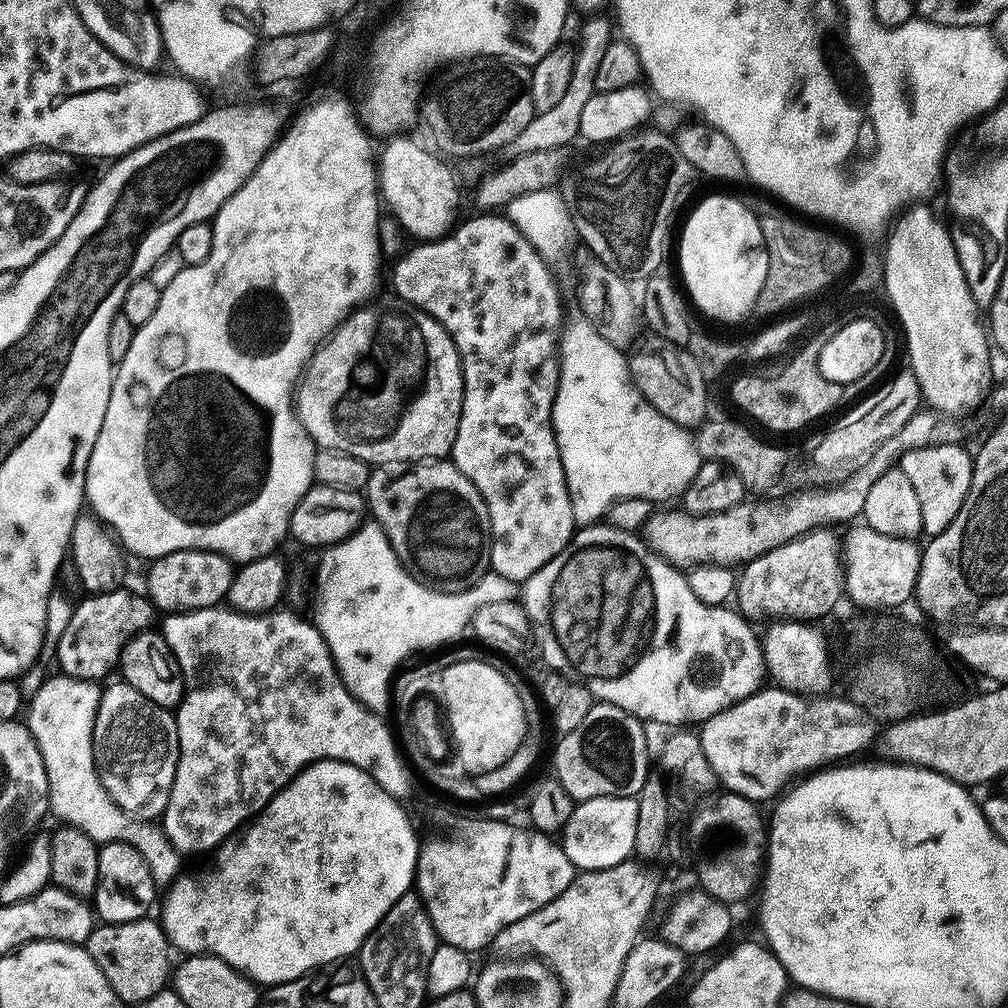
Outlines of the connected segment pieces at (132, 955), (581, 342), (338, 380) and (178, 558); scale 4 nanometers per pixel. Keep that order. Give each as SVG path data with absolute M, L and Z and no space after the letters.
M155 919L131 920L121 924L97 923L86 941L86 951L98 970L102 970L114 994L118 994L118 998L126 1006L146 1002L146 998L154 998L154 994L165 991L169 983L170 945L163 927Z
M572 324L565 330L564 337L559 337L560 380L556 383L556 397L552 403L552 429L556 431L564 477L572 499L572 522L576 526L599 521L617 498L659 502L671 496L683 497L702 463L695 439L644 399L632 378L625 353L602 338L589 324Z
M364 306L353 311L352 315L340 323L339 328L324 341L323 345L317 348L309 360L306 373L298 384L298 415L304 423L304 428L321 449L357 456L367 462L369 466L431 462L447 457L452 451L452 443L458 430L462 398L464 397L464 375L460 372L460 355L456 353L454 342L448 336L447 330L425 312L390 310L390 318L386 318L386 310L371 312L370 309L371 307Z
M187 548L157 556L148 568L146 595L157 609L164 614L197 612L203 608L215 608L232 589L234 564L218 552L205 552L198 548Z

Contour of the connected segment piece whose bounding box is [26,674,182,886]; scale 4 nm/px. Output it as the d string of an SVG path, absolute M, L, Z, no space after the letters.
M55 674L36 692L28 708L26 727L36 739L48 779L48 806L69 828L82 830L97 845L130 844L147 862L151 878L158 886L171 883L179 873L181 855L169 842L163 829L136 820L131 813L116 805L113 793L100 785L98 760L92 751L92 727L100 705L102 688L99 683L80 677Z

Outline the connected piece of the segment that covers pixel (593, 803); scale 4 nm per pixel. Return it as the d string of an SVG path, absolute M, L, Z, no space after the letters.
M603 796L582 800L572 809L568 825L562 833L562 847L573 869L597 872L623 864L633 855L637 826L638 802L635 796Z

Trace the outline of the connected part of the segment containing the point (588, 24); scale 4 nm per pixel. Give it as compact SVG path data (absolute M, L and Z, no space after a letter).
M588 18L583 21L585 24L580 28L580 44L578 43L578 53L574 62L574 74L570 74L570 86L566 86L566 94L562 94L561 100L556 105L550 106L550 110L537 114L530 122L530 126L526 126L522 134L518 134L518 138L510 145L513 153L533 152L539 148L564 148L572 139L580 136L582 109L598 91L596 87L598 66L602 62L602 54L606 54L608 45L614 39L613 21L600 19L604 18Z

